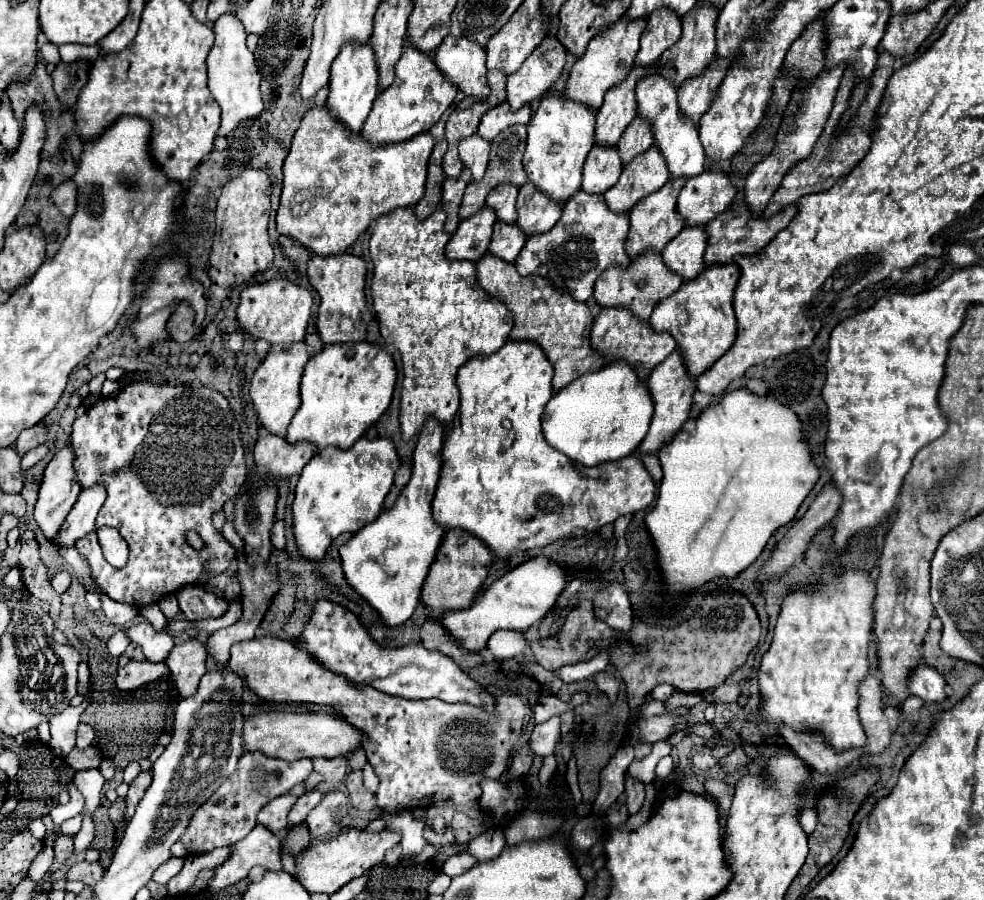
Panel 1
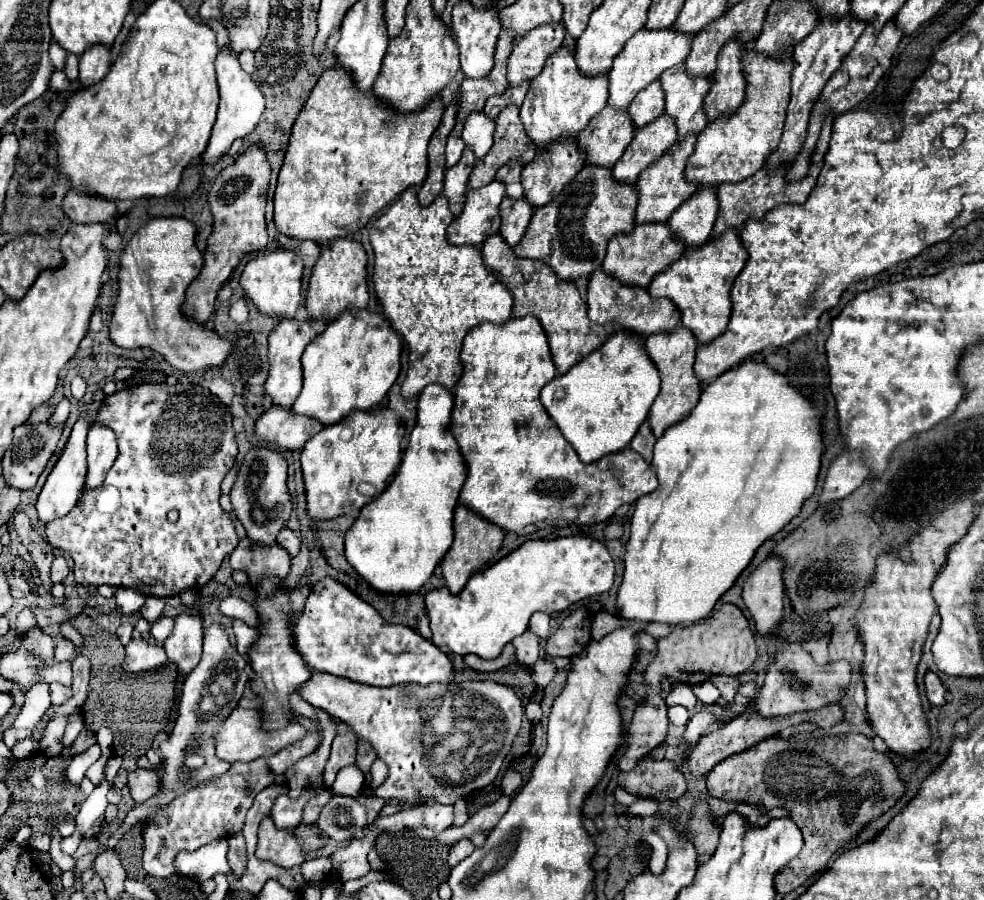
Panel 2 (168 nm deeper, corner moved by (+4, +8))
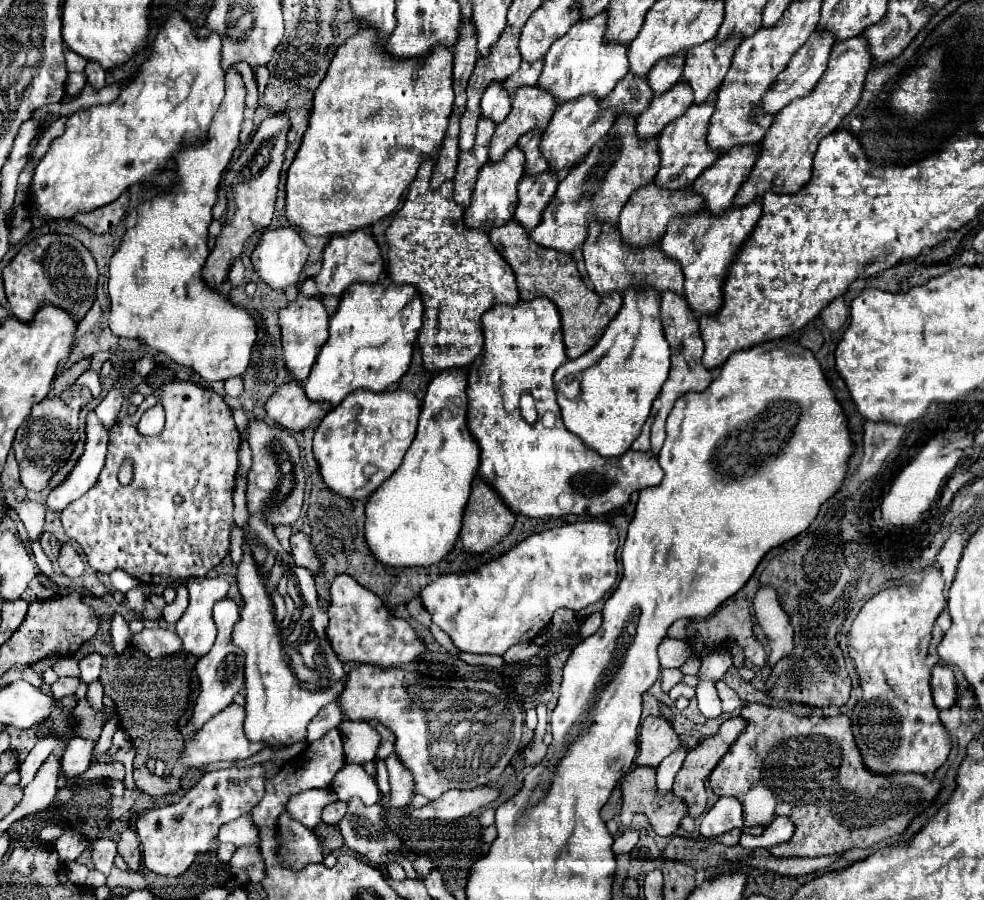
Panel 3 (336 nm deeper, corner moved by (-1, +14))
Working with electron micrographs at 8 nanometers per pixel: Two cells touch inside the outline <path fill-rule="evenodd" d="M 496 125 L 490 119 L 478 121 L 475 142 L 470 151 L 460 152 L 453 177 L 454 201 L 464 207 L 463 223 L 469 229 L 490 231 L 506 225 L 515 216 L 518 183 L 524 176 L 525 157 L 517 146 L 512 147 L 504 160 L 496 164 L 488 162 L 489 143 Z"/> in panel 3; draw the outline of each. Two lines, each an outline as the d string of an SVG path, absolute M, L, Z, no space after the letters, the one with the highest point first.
M490 119L478 121L475 142L470 151L460 152L458 164L453 177L454 201L467 208L481 167L488 163L489 143L496 125Z
M517 146L512 147L504 160L496 164L485 163L478 174L469 207L464 208L463 223L469 229L490 231L506 225L515 216L518 183L524 176L525 157Z

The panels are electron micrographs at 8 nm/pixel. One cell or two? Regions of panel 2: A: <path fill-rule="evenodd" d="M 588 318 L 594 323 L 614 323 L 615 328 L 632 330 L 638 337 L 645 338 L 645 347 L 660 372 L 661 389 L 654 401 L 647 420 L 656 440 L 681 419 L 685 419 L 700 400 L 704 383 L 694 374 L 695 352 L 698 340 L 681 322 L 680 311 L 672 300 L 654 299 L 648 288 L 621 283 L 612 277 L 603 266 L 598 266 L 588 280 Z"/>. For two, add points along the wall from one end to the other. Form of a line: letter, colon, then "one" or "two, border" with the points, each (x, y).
A: two, border (681, 322), (672, 329), (653, 333), (645, 338)

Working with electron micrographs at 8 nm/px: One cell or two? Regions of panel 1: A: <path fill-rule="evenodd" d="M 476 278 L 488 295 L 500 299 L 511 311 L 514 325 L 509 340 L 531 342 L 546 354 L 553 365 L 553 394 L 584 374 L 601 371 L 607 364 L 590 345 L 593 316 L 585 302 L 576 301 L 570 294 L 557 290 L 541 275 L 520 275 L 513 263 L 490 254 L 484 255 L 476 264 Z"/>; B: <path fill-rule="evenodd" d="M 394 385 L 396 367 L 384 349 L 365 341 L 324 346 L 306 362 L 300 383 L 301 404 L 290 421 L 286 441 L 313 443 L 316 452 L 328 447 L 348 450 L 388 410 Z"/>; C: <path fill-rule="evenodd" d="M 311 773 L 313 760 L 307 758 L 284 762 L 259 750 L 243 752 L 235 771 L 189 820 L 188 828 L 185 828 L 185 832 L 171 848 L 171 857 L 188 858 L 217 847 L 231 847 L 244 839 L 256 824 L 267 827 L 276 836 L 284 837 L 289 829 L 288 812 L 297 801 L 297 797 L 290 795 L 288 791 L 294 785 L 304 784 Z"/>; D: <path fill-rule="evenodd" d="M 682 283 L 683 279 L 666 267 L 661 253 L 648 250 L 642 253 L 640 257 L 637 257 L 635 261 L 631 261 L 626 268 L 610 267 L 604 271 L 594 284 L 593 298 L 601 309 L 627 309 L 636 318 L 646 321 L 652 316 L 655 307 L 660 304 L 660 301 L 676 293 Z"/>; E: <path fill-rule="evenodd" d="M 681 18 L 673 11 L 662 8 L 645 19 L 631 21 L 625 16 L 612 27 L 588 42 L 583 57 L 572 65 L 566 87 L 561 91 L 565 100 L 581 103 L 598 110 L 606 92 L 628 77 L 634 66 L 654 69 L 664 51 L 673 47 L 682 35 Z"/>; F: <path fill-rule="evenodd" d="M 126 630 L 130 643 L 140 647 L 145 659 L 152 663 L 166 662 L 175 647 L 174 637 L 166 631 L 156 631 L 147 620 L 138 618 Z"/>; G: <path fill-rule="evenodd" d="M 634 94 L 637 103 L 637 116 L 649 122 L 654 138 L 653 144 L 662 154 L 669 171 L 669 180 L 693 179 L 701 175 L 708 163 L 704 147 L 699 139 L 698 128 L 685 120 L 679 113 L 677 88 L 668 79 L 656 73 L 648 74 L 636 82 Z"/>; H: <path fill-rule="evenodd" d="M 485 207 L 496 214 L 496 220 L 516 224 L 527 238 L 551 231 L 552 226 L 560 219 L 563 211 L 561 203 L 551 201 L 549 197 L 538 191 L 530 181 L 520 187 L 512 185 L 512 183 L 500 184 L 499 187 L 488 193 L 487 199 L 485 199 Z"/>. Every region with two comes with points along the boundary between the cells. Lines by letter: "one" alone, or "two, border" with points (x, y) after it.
A: one
B: one
C: two, border (288, 794), (276, 796), (267, 802), (255, 816), (257, 823)
D: one
E: two, border (647, 20), (638, 42), (638, 49), (634, 58), (635, 65)
F: one
G: one
H: two, border (519, 187), (514, 203), (516, 223)

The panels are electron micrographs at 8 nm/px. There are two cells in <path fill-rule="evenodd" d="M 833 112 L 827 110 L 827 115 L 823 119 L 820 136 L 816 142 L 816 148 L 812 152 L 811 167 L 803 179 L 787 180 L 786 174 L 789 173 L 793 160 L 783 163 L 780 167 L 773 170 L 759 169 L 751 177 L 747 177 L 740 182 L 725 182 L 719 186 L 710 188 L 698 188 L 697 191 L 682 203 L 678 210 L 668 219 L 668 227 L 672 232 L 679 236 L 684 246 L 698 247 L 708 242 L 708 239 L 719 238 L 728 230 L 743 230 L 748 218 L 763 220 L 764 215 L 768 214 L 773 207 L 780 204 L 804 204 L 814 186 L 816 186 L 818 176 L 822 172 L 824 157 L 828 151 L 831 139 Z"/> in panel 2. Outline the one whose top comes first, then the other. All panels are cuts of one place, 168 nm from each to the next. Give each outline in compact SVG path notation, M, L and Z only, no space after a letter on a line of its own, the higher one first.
M827 110L827 115L823 119L820 136L816 142L816 148L812 152L811 167L803 179L787 180L786 174L789 173L793 160L783 163L780 167L773 170L759 169L751 177L747 177L740 182L725 182L717 186L718 212L717 219L714 222L713 238L719 238L728 230L743 230L748 218L763 220L764 215L768 214L773 207L780 204L804 204L814 186L816 186L818 176L822 172L824 157L828 151L829 141L831 139L833 112Z
M717 186L698 188L668 219L668 227L679 236L684 246L698 247L712 238L717 219Z

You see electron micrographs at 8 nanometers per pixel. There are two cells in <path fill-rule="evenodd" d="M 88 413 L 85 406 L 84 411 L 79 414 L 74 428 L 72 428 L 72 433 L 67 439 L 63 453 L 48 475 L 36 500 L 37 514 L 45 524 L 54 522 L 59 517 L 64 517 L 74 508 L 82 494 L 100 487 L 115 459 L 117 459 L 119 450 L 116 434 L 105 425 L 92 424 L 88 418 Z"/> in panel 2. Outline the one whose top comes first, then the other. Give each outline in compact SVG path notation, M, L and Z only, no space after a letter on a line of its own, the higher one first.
M85 406L84 411L79 414L79 419L76 421L74 428L72 428L72 433L67 439L63 453L61 453L50 475L48 475L39 493L38 499L36 500L35 507L37 509L37 514L45 524L54 522L55 519L64 517L64 515L68 514L83 494L85 475L88 473L86 441L92 424L88 418L88 413Z
M91 424L86 443L88 473L83 494L102 485L119 452L116 434L105 425Z

